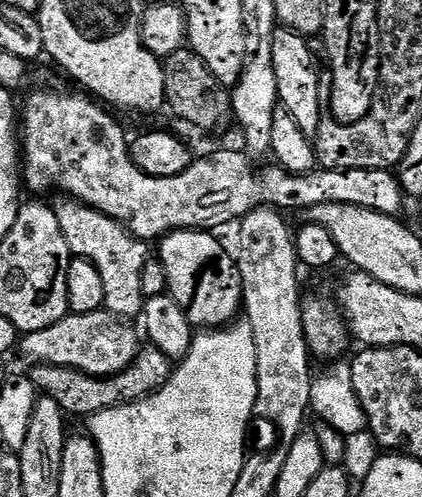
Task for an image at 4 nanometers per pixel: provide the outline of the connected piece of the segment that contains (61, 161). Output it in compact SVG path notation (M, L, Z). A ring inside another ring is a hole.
M38 89L27 95L26 106L23 109L21 106L20 109L20 153L24 158L25 188L27 185L34 195L42 195L38 193L46 193L49 189L59 189L60 192L66 193L62 195L67 198L78 200L112 218L138 240L154 241L165 237L167 233L175 233L178 229L218 231L221 225L234 220L237 222L259 207L279 211L298 208L308 210L320 203L342 203L352 207L364 207L377 213L401 214L404 194L395 174L385 169L328 170L318 167L308 173L290 173L281 165L270 163L267 169L257 173L254 170L255 162L245 152L218 149L211 157L202 157L199 161L197 158L190 168L180 175L149 177L141 173L130 158L130 146L125 131L105 113L107 110L97 100L78 93Z

